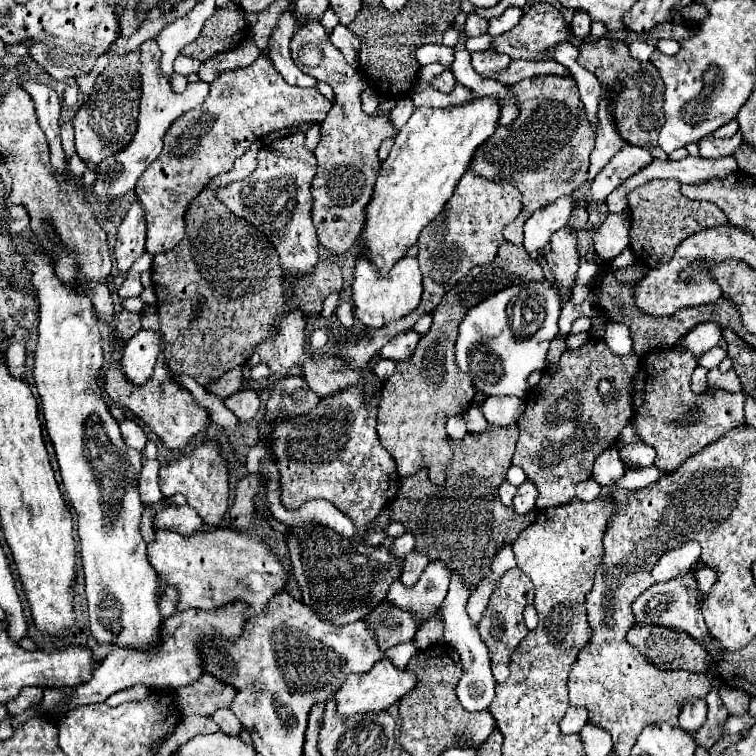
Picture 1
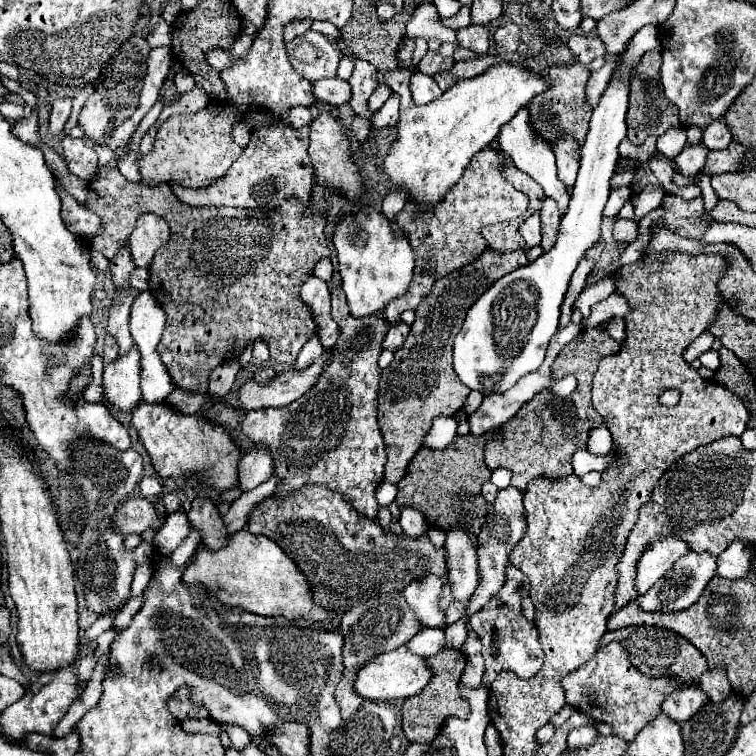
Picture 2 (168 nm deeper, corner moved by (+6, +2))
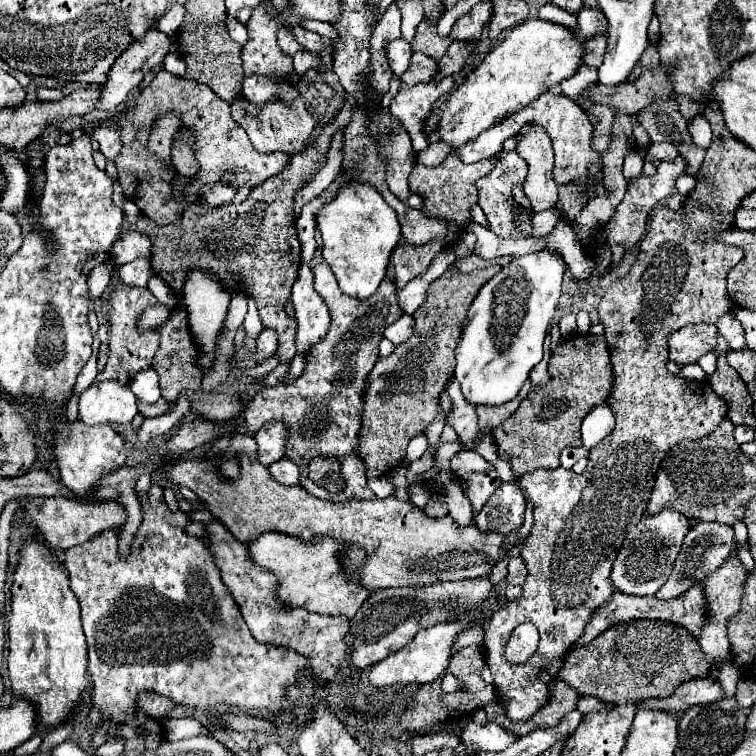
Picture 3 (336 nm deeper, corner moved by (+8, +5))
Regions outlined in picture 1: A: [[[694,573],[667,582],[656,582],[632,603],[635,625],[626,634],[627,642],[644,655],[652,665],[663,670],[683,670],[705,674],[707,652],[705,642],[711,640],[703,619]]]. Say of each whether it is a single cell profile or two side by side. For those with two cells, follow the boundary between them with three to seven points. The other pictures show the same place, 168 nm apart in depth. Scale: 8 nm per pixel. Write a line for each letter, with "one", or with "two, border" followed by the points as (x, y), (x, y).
A: two, border (635, 624), (663, 625), (680, 629), (689, 634), (704, 648)

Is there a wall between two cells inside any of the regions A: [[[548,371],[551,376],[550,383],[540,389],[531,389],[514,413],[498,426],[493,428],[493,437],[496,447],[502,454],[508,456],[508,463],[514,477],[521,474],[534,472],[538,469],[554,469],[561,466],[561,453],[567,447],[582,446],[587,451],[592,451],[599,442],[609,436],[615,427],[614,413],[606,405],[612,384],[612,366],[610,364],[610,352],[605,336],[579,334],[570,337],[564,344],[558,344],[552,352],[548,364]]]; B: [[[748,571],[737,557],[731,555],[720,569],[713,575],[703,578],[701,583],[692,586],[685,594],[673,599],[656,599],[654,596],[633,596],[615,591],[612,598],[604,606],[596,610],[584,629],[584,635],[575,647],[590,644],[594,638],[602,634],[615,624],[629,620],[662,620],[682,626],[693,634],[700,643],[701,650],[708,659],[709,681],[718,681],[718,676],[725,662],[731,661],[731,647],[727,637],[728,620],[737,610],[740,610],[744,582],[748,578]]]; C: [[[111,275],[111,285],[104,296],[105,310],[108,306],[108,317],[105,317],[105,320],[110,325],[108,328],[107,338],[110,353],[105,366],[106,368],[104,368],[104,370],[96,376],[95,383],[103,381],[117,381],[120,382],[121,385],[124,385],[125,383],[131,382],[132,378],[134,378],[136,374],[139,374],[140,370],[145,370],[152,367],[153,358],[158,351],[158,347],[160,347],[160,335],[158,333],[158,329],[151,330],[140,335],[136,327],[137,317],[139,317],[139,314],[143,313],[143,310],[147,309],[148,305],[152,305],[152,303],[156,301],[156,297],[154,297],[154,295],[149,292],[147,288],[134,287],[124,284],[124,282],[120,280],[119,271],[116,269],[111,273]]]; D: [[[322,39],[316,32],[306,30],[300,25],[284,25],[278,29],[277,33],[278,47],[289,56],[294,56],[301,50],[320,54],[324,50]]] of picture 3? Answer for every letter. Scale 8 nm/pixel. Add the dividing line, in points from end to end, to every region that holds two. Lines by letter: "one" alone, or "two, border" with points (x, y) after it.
A: two, border (604, 402), (598, 403), (583, 418), (580, 424), (582, 445)
B: two, border (700, 583), (704, 587), (704, 596), (707, 599), (707, 617), (698, 638)
C: one
D: two, border (292, 26), (292, 36), (303, 49)

